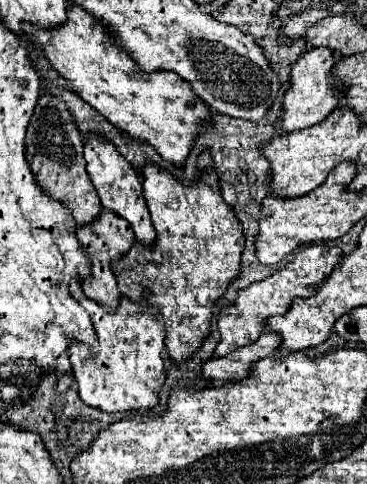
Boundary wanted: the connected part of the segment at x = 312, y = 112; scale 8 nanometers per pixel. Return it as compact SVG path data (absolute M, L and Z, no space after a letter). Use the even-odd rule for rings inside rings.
M311 48L295 64L291 64L291 84L283 96L283 108L281 118L275 122L275 128L283 132L293 132L299 128L309 128L311 124L317 124L319 120L325 120L329 112L337 106L335 86L329 78L329 72L335 64L335 56L327 48Z

